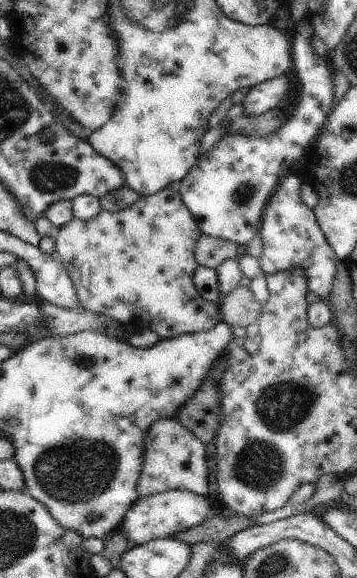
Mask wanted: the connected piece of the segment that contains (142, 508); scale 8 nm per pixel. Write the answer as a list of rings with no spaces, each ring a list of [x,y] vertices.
[[[171,490],[138,499],[126,513],[117,532],[122,533],[125,539],[136,543],[135,546],[140,546],[154,539],[180,535],[180,531],[188,531],[191,527],[202,524],[210,515],[212,515],[212,509],[206,496],[187,490]]]

